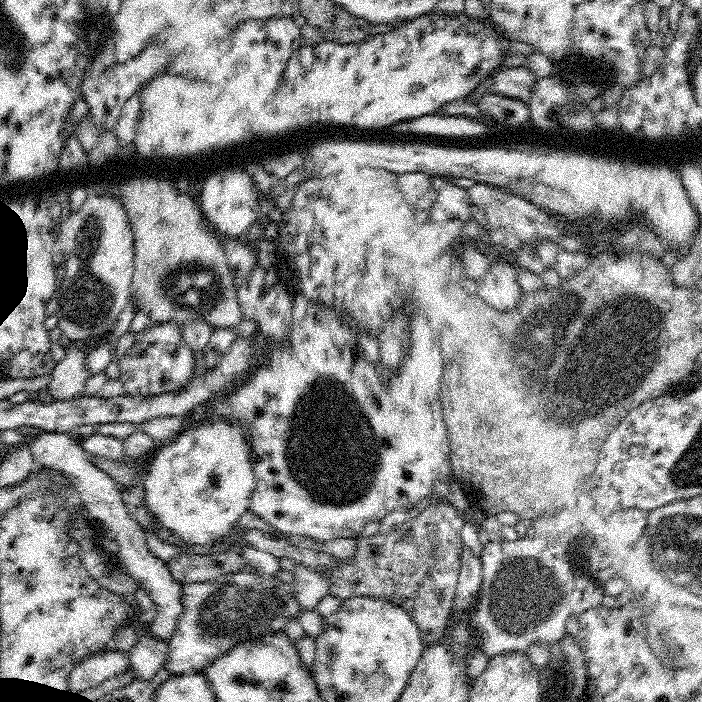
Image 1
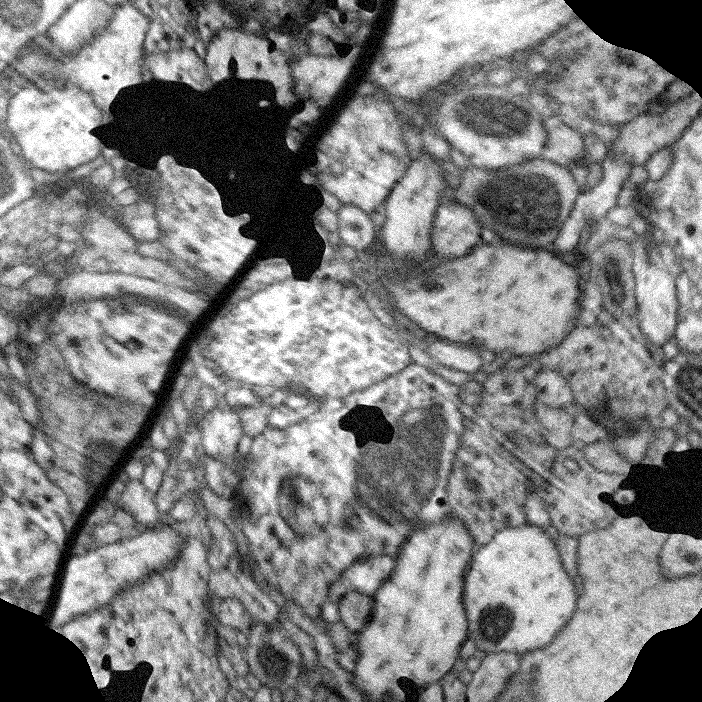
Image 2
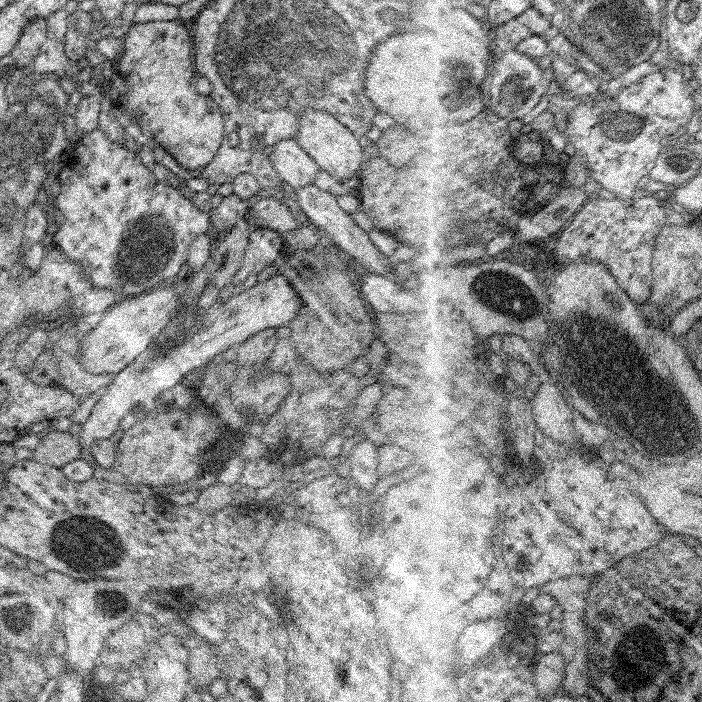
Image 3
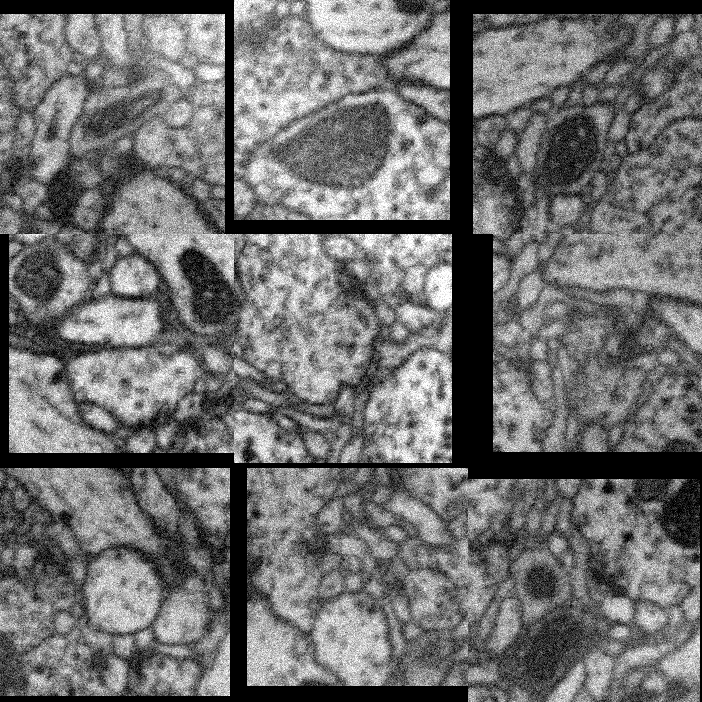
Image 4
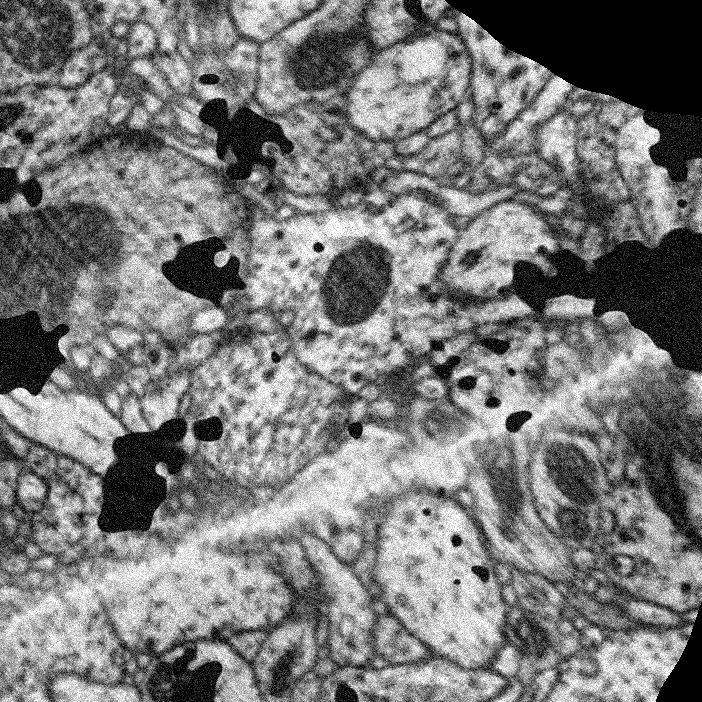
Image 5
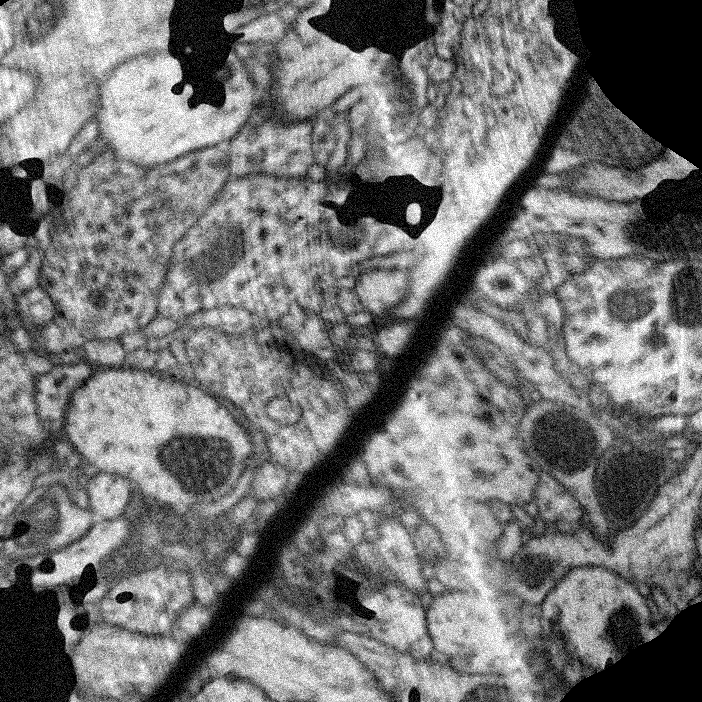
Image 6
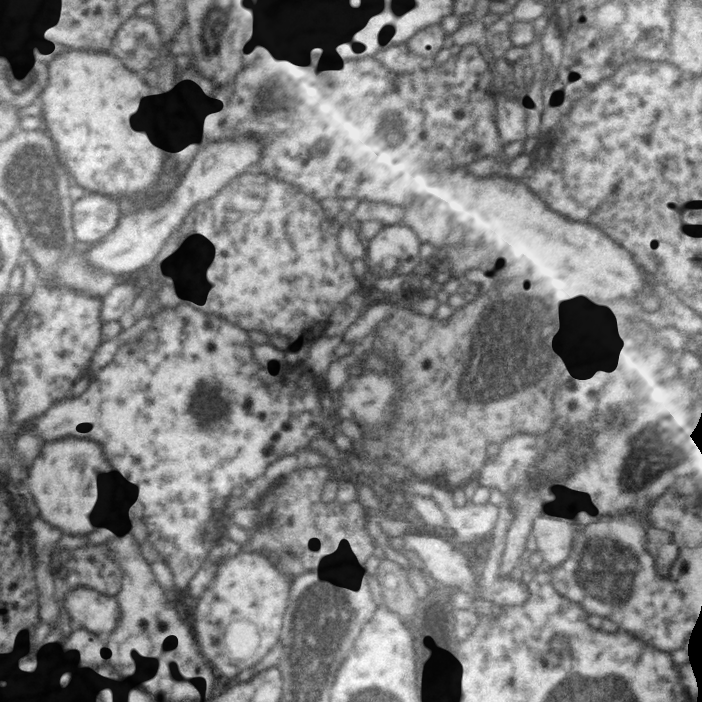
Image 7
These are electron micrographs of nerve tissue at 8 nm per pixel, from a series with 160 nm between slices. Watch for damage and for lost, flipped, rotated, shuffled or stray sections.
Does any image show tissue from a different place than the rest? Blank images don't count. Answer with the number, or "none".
3

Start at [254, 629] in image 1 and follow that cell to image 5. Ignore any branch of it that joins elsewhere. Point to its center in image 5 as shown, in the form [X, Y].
[518, 138]

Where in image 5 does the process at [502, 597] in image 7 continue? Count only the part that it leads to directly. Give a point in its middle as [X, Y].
[142, 39]

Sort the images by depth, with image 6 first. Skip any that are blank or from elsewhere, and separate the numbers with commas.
6, 4, 2, 7, 5, 1

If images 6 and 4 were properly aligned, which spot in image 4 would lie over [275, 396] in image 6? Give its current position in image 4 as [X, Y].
[295, 319]

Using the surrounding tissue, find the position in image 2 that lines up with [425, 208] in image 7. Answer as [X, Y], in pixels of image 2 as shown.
[235, 467]

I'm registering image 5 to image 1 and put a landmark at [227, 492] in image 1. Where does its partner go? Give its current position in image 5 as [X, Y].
[458, 259]

